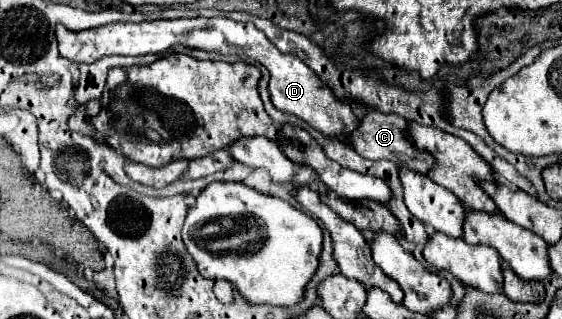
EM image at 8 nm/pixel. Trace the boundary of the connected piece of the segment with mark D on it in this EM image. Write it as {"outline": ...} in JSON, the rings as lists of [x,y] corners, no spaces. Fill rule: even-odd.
{"outline":[[[181,18],[181,20],[155,20],[155,22],[115,22],[105,24],[99,28],[83,30],[83,32],[71,32],[57,26],[57,42],[59,52],[63,58],[83,64],[83,62],[95,62],[109,54],[121,54],[121,56],[139,56],[139,54],[163,54],[169,48],[183,44],[187,48],[205,50],[213,54],[227,54],[227,56],[245,56],[247,60],[255,60],[261,66],[265,66],[271,74],[269,82],[269,94],[271,102],[277,110],[293,114],[301,120],[305,120],[309,126],[313,126],[317,132],[321,132],[325,138],[349,142],[349,136],[359,128],[359,118],[353,114],[347,102],[337,100],[331,90],[307,68],[297,56],[281,54],[269,40],[259,32],[253,24],[247,22],[235,22],[229,18]]]}

